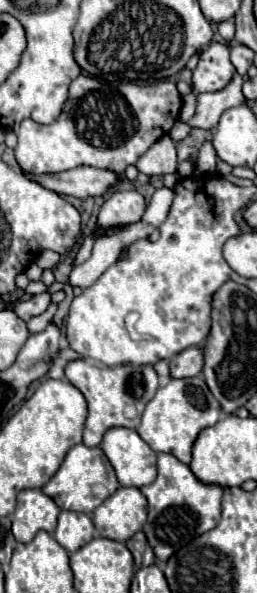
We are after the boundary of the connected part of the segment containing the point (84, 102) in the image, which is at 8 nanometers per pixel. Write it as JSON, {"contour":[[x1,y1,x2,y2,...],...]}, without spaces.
{"contour":[[78,75,70,83,70,93,74,97,68,101,66,109,52,125,40,125,32,119,24,119,18,129,18,145,16,145,16,159,24,171,30,173,58,173,68,171,80,165,92,165,108,171,116,171,124,175,128,165,134,165,148,147,160,139,164,133,170,133,172,125,180,115,180,93,174,81,160,81,156,85,138,85,138,83,120,83,108,85,94,77]]}

